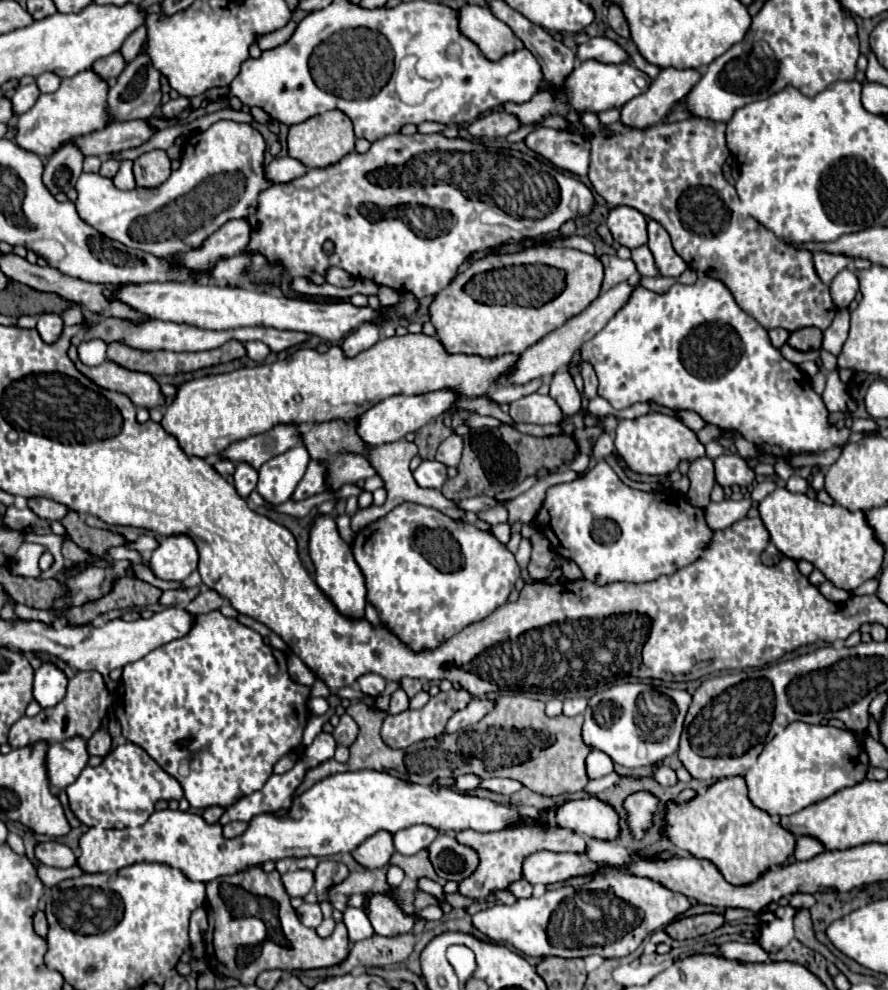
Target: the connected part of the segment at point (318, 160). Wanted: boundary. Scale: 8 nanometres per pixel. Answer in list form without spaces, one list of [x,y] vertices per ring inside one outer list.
[[[330,110],[320,116],[312,116],[300,124],[290,126],[288,132],[288,152],[292,158],[300,160],[308,168],[324,168],[330,164],[336,164],[340,158],[350,154],[354,150],[354,130],[350,118],[340,110]]]

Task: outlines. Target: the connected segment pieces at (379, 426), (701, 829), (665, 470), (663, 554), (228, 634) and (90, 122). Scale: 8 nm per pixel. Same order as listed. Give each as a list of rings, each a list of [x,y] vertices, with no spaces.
[[[434,390],[432,394],[418,394],[418,396],[396,394],[392,398],[386,398],[384,402],[378,402],[376,406],[372,406],[372,410],[366,410],[362,416],[358,416],[356,430],[360,430],[360,438],[364,438],[364,442],[374,446],[396,442],[404,438],[408,432],[416,432],[432,418],[438,418],[444,412],[448,412],[458,398],[460,394],[456,394],[454,390]]]
[[[742,776],[722,778],[708,786],[704,794],[696,794],[684,804],[674,800],[666,802],[660,834],[662,838],[668,838],[678,850],[686,850],[696,858],[710,860],[734,886],[756,882],[756,878],[760,878],[760,874],[764,874],[764,870],[770,866],[784,864],[796,848],[796,836],[750,802]]]
[[[660,412],[646,414],[634,420],[620,420],[616,428],[614,446],[632,472],[646,476],[666,476],[674,472],[682,460],[694,462],[696,458],[706,456],[706,448],[698,440],[694,430],[690,430],[676,416],[668,416]]]
[[[600,460],[584,478],[552,486],[546,500],[534,520],[534,524],[550,540],[554,552],[566,560],[574,560],[582,574],[604,586],[616,580],[624,582],[646,582],[662,574],[666,566],[692,562],[696,552],[706,546],[712,538],[712,530],[706,526],[704,510],[690,506],[690,502],[678,492],[642,492],[626,486],[612,466]]]
[[[214,610],[208,614],[196,616],[196,626],[192,626],[192,634],[188,634],[188,638],[176,638],[176,642],[168,642],[168,646],[160,646],[160,650],[152,650],[152,654],[146,654],[138,662],[130,662],[128,666],[124,666],[118,690],[114,692],[114,712],[122,726],[122,736],[126,740],[142,746],[170,776],[174,776],[180,782],[190,806],[194,806],[194,808],[210,808],[210,806],[228,808],[230,804],[238,802],[240,798],[260,790],[264,786],[264,782],[270,778],[272,766],[286,752],[290,752],[292,748],[296,748],[302,742],[302,732],[308,724],[308,700],[310,700],[310,686],[292,682],[292,678],[288,676],[288,668],[286,668],[286,656],[280,650],[266,646],[262,636],[256,630],[240,624],[234,618],[226,618],[220,610]]]
[[[84,70],[72,78],[64,78],[56,92],[40,94],[36,104],[26,114],[16,118],[16,128],[18,128],[16,144],[40,156],[50,156],[60,144],[72,140],[74,136],[106,128],[110,124],[108,90],[110,90],[108,82],[104,82],[104,78],[96,78],[92,70]]]

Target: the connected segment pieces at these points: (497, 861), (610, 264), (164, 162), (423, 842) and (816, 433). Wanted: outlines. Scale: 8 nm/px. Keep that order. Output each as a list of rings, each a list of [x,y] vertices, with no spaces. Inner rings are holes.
[[[526,822],[516,828],[506,828],[506,830],[490,832],[490,834],[464,830],[456,834],[456,840],[464,846],[472,846],[472,850],[480,854],[480,866],[472,872],[472,876],[464,878],[458,884],[458,894],[468,896],[472,900],[484,900],[492,894],[498,894],[500,890],[506,890],[512,882],[522,880],[524,878],[522,864],[524,864],[524,858],[528,858],[528,854],[534,854],[540,850],[550,850],[550,852],[584,852],[586,850],[584,836],[564,830],[564,828],[556,828],[556,826],[548,826],[546,830],[542,830],[534,822]]]
[[[602,256],[602,262],[604,262],[604,268],[606,268],[606,276],[604,276],[604,284],[602,284],[602,292],[610,290],[612,286],[620,284],[620,282],[626,282],[628,278],[636,278],[638,276],[638,270],[636,270],[636,264],[630,260],[620,260],[618,256]]]
[[[152,150],[134,160],[134,178],[140,188],[158,188],[170,176],[170,158],[164,150]]]
[[[422,824],[422,826],[404,828],[396,834],[392,834],[392,840],[394,840],[396,852],[400,852],[404,856],[412,856],[412,854],[418,854],[420,850],[428,848],[436,836],[438,836],[438,832],[434,828]]]
[[[700,274],[698,280],[694,284],[672,284],[672,288],[664,294],[656,294],[652,290],[646,290],[642,286],[638,286],[634,292],[632,292],[632,298],[628,298],[628,302],[614,314],[614,318],[588,342],[582,344],[580,348],[580,354],[582,354],[582,360],[592,364],[596,374],[598,374],[598,380],[600,380],[600,386],[598,386],[598,396],[606,398],[614,410],[624,410],[624,408],[630,408],[632,404],[636,402],[656,402],[660,406],[668,406],[668,408],[690,408],[694,410],[696,414],[700,414],[706,422],[712,422],[720,428],[726,428],[726,430],[736,430],[738,434],[742,434],[742,438],[750,440],[752,444],[756,444],[764,454],[770,454],[774,458],[786,458],[786,456],[794,456],[794,454],[800,454],[800,452],[822,452],[826,448],[832,448],[836,444],[846,444],[848,436],[850,436],[850,430],[848,428],[836,428],[836,426],[828,426],[828,410],[822,402],[822,398],[812,390],[810,386],[810,378],[792,362],[788,362],[778,348],[772,346],[772,342],[768,342],[768,330],[762,328],[752,316],[748,316],[738,304],[736,300],[732,298],[730,290],[716,278],[710,278],[706,274]]]

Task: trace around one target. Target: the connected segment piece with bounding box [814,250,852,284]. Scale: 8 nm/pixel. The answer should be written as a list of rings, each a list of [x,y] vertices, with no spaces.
[[[824,250],[814,252],[814,268],[816,268],[820,280],[826,284],[830,284],[832,278],[840,270],[844,270],[850,262],[852,262],[852,258],[844,258],[844,254],[824,254]]]

